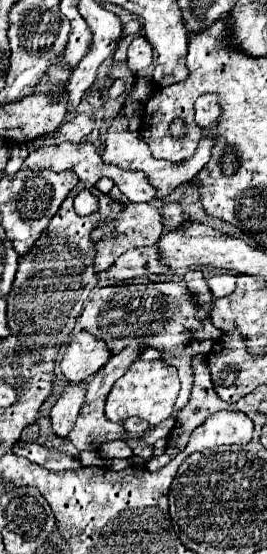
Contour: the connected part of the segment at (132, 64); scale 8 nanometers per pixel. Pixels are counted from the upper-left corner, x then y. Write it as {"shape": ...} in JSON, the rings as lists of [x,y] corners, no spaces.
{"shape":[[[135,37],[127,51],[127,69],[131,73],[143,73],[153,63],[153,47],[145,37]]]}

